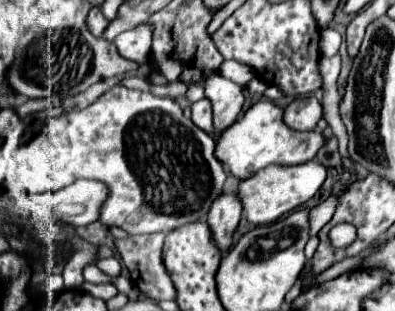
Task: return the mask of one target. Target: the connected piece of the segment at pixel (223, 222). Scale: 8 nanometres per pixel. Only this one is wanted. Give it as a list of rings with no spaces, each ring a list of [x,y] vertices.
[[[234,193],[220,195],[208,211],[206,223],[208,223],[208,227],[212,231],[212,239],[218,245],[222,255],[226,255],[226,251],[232,245],[232,235],[238,227],[240,215],[242,215],[242,205]]]

